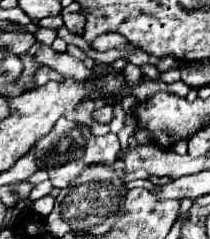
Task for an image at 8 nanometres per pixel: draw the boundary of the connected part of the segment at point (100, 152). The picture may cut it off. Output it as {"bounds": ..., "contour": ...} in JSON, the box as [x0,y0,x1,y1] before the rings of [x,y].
{"bounds":[36,116,120,188],"contour":[[[64,116],[54,124],[48,136],[36,142],[36,164],[40,170],[46,170],[50,174],[50,182],[54,188],[66,188],[70,180],[74,180],[88,164],[102,162],[104,166],[112,166],[116,162],[116,156],[120,152],[120,142],[116,134],[104,134],[94,136],[90,134],[90,128],[78,122],[70,122]]]}

